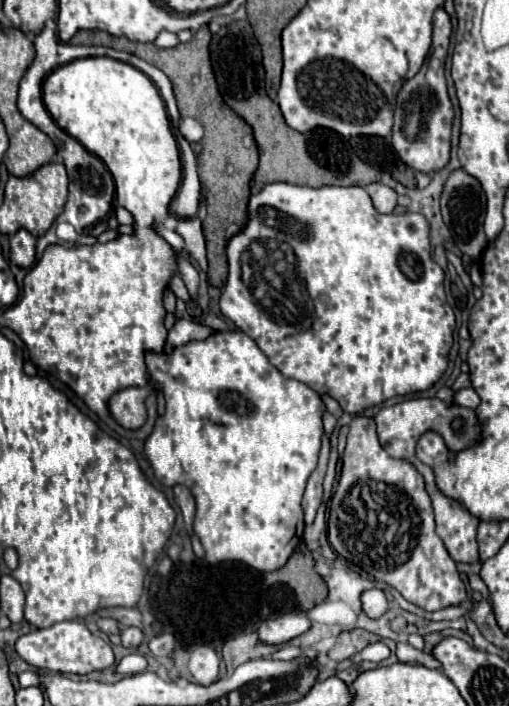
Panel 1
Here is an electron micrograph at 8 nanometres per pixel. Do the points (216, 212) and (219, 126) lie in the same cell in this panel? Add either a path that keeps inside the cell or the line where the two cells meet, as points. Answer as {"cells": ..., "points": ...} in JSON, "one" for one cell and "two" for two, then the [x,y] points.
{"cells":"one","points":[[221,169]]}

